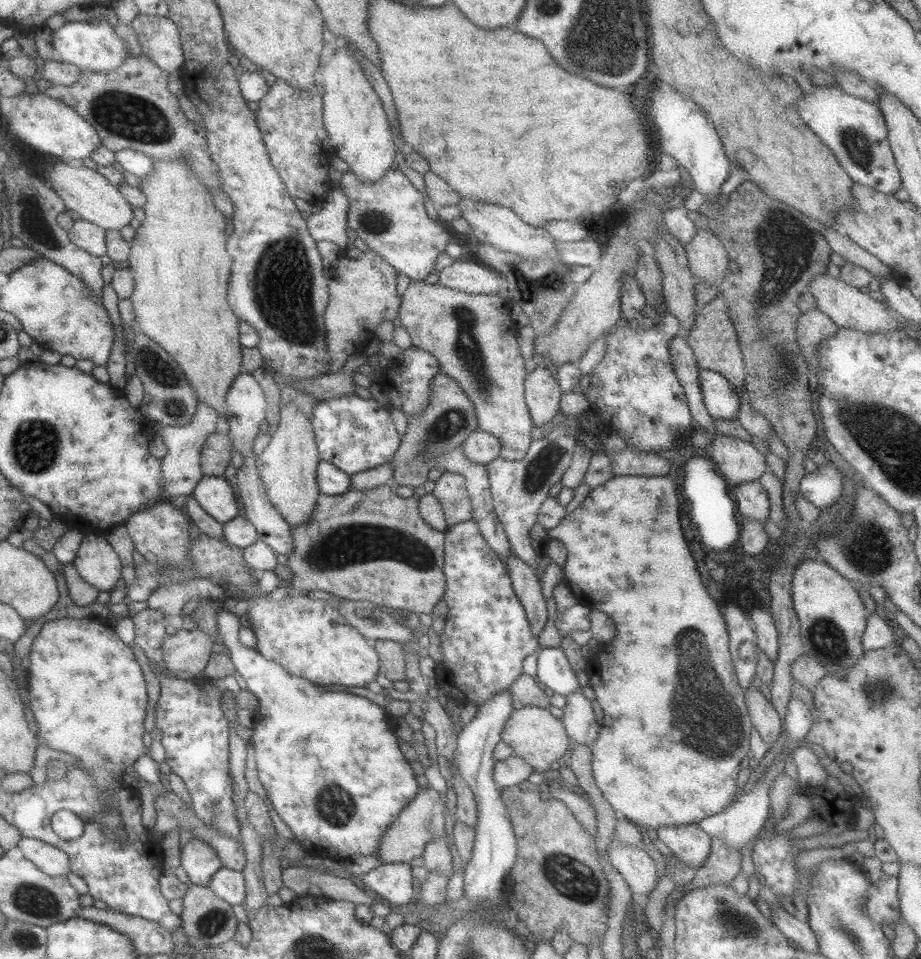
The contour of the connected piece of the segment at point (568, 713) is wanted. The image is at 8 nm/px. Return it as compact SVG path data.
M581 689L566 696L567 705L563 708L561 721L571 740L584 746L593 746L599 737L601 724L596 721L591 702Z

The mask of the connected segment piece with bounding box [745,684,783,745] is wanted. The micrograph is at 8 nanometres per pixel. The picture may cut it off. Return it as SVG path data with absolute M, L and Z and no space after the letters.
M753 684L745 692L745 703L753 727L758 730L763 741L771 745L781 735L783 729L780 715L776 712L773 704Z

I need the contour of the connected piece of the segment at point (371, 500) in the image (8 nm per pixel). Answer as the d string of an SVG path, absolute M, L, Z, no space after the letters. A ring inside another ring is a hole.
M388 484L374 487L370 490L350 489L344 494L330 496L320 493L318 495L314 512L310 516L308 522L302 522L301 525L294 525L292 529L292 537L294 537L294 550L288 556L288 568L294 573L294 578L287 585L292 587L292 592L288 597L300 597L304 592L321 590L340 599L350 601L368 601L376 604L383 609L400 608L407 614L429 614L438 603L445 598L446 576L444 575L445 564L445 534L442 531L434 530L423 519L419 510L419 496L417 494L408 498L398 496L395 489Z

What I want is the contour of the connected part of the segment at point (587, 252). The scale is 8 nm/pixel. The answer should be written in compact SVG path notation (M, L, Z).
M594 237L576 242L554 241L554 246L562 262L569 266L592 266L592 262L602 256L604 248Z

